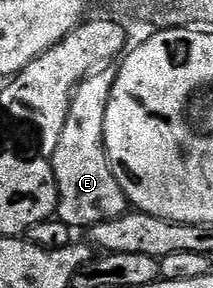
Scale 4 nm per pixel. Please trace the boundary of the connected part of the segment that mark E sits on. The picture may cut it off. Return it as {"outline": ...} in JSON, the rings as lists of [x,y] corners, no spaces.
{"outline":[[[98,68],[81,81],[73,93],[63,136],[59,136],[59,144],[55,144],[51,161],[57,185],[56,217],[69,226],[88,228],[103,224],[123,216],[130,209],[129,197],[123,192],[119,180],[115,180],[105,151],[105,117],[114,77],[112,69]]]}

